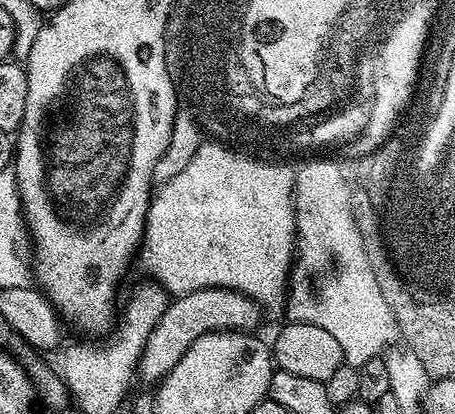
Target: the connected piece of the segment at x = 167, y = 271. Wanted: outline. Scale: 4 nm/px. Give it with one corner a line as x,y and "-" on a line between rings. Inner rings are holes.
209,141
199,145
199,149
194,153
192,160
189,161
189,165
186,165
185,169
181,173
177,174
173,180
162,184
152,194
151,204
147,210
147,227
143,231
143,245
137,256
138,262
141,264
143,262
143,267
148,271
150,278
154,282
160,283
160,285
167,291
167,294
172,297
178,297
181,295
188,295
194,291
200,291
201,289
209,289
210,287
228,287
230,291
240,291
243,295
248,295
250,299
254,299
256,303
259,304
260,308
268,309
267,307
272,307
273,310
282,312
285,307
285,300
287,298
287,288
289,286
289,280
291,278
291,265
295,257
295,251
291,250
291,211
289,211
289,183
287,183
287,173
288,171
267,171
267,167
255,167
255,163
243,163
243,159
231,159
231,155
227,155
227,151
222,151
220,146
213,147

